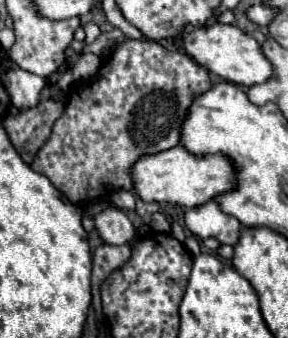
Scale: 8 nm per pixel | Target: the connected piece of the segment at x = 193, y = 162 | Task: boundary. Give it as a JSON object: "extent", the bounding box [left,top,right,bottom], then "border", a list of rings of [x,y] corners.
{"extent":[132,146,236,208],"border":[[[176,146],[152,156],[142,156],[132,166],[132,178],[134,178],[134,194],[138,194],[144,202],[170,202],[176,206],[194,208],[234,190],[236,168],[232,160],[222,152],[196,156],[188,152],[184,146]]]}

